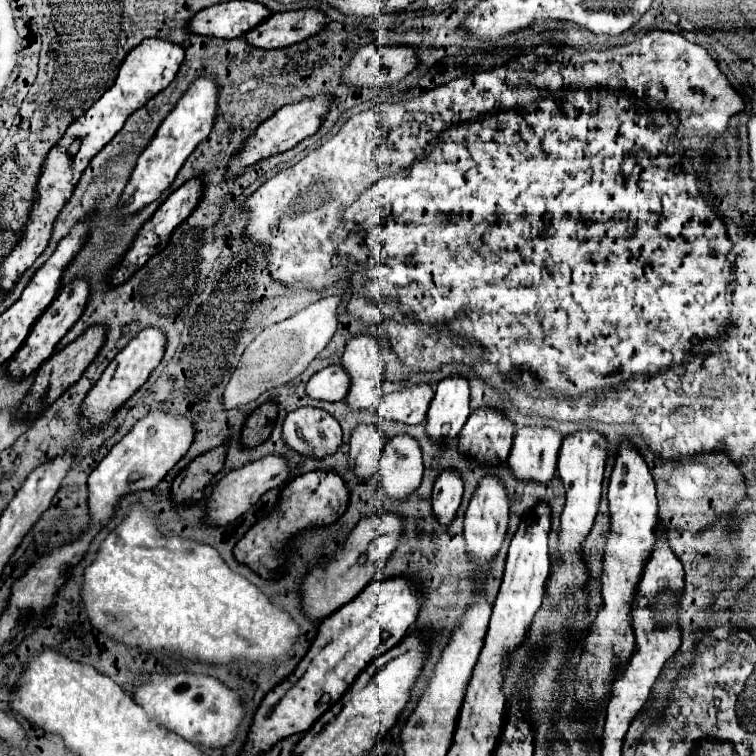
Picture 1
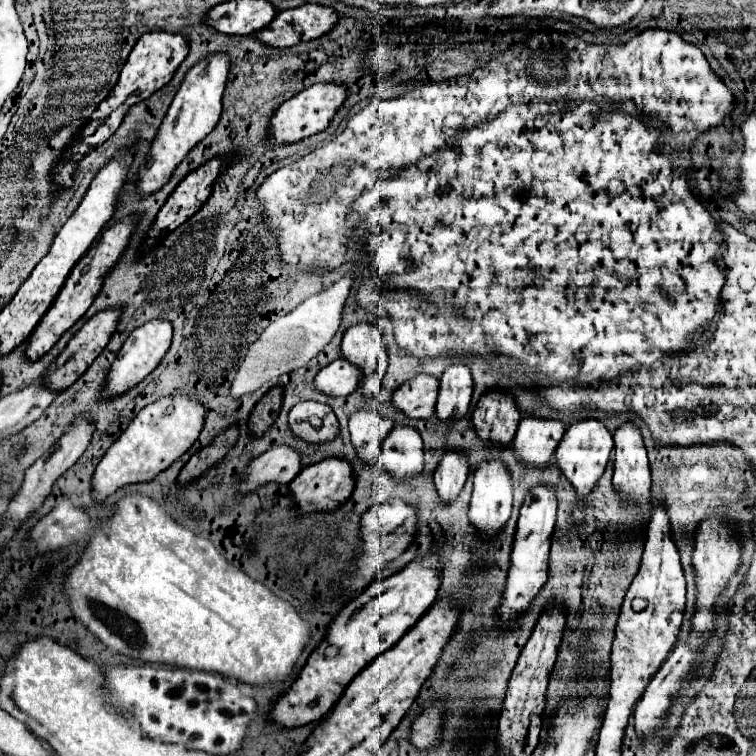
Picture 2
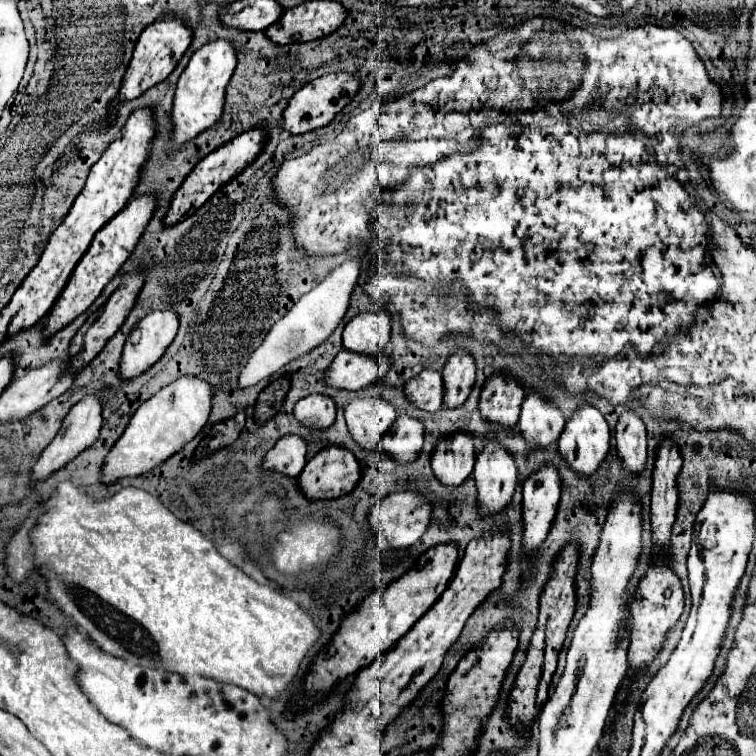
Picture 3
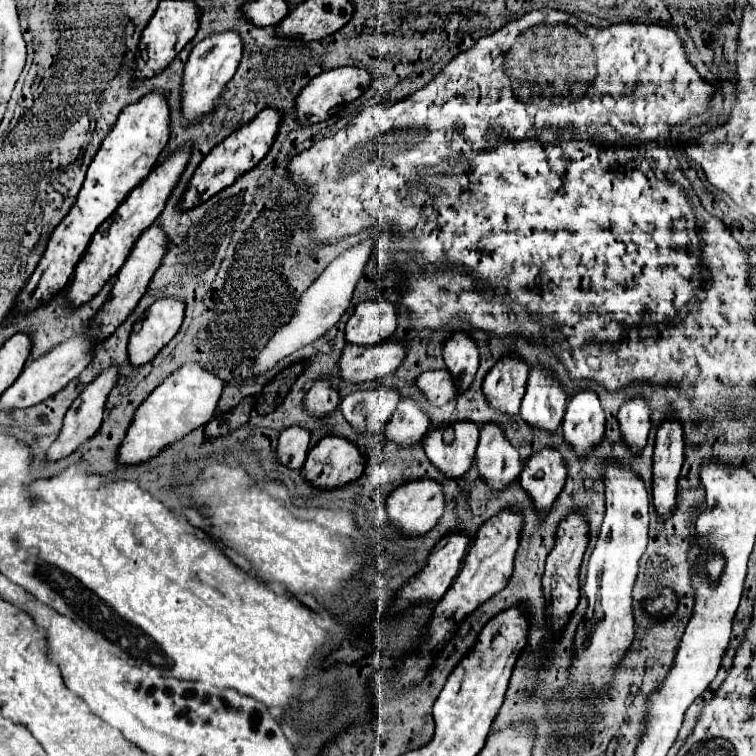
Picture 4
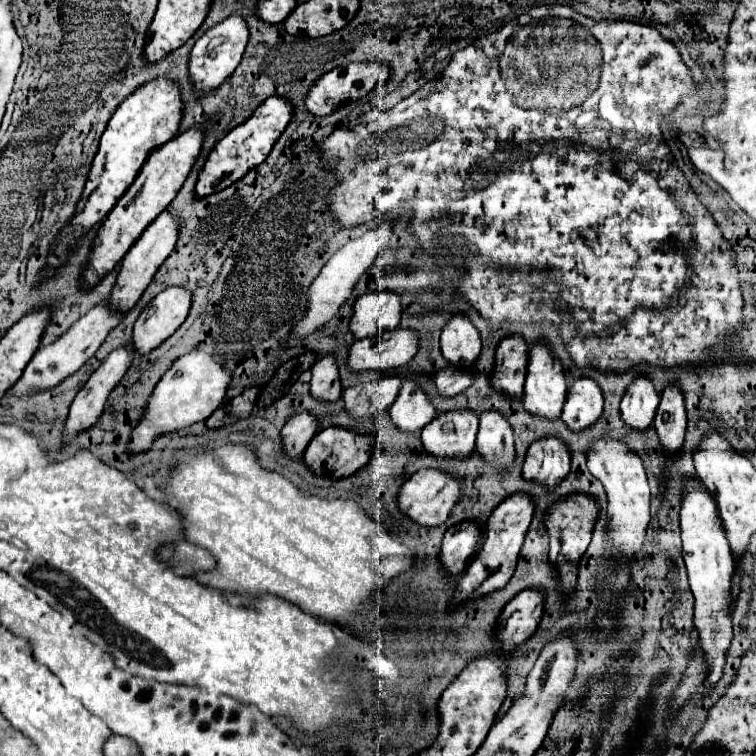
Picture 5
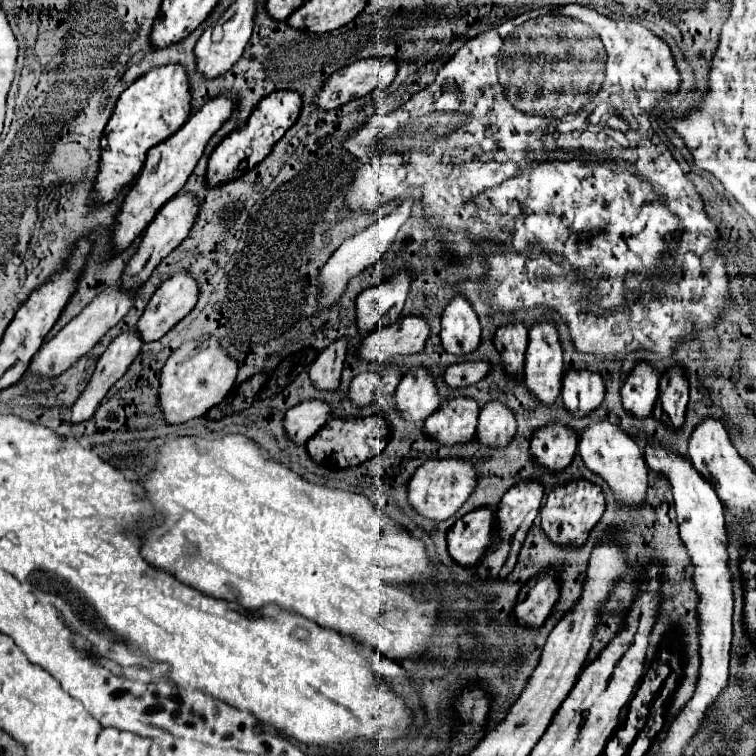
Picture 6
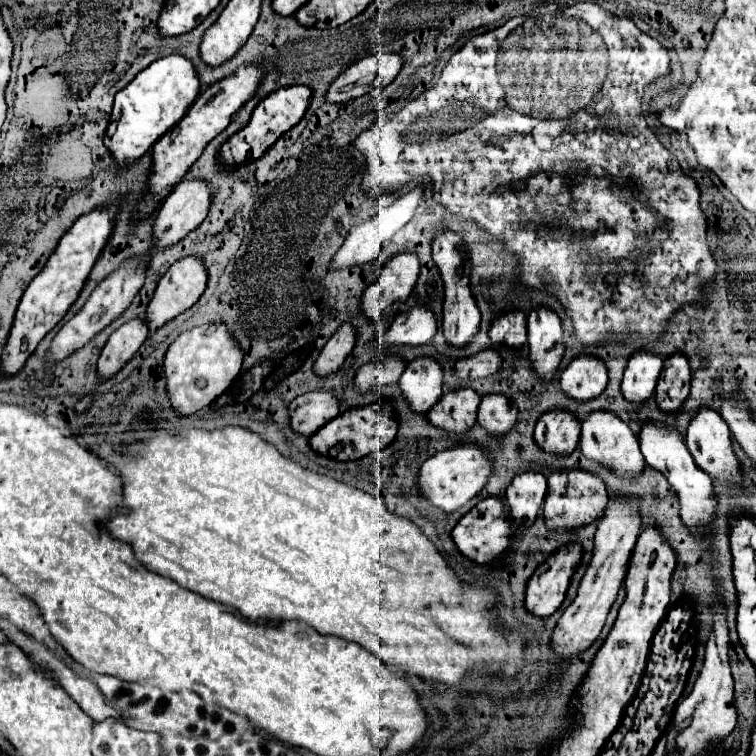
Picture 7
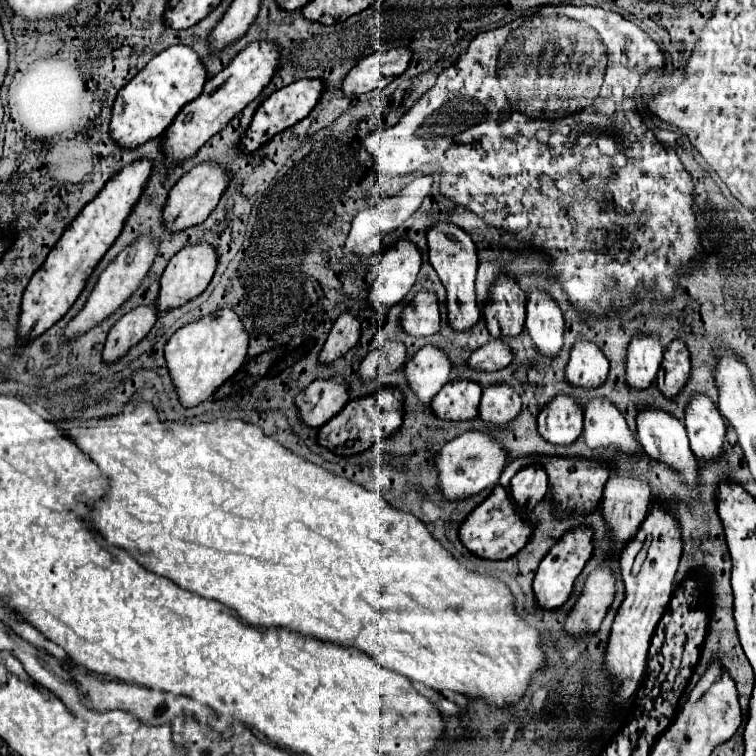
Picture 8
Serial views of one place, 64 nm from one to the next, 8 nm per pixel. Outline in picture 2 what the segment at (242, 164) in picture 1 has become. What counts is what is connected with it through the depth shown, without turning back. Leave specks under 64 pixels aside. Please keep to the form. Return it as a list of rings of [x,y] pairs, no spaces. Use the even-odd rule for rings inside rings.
[[[318,82],[310,86],[308,90],[298,92],[294,98],[284,102],[280,110],[276,110],[276,116],[272,118],[272,138],[274,142],[296,142],[306,136],[312,136],[316,132],[322,132],[328,128],[334,114],[344,106],[348,98],[348,86],[342,82]]]

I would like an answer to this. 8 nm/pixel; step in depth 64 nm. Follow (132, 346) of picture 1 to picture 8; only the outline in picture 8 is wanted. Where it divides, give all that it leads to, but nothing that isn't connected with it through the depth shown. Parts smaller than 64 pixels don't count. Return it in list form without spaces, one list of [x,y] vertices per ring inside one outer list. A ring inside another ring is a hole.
[[[208,242],[186,244],[182,250],[178,250],[170,258],[170,262],[168,262],[168,266],[166,266],[164,274],[162,274],[162,280],[160,280],[160,296],[156,300],[156,304],[158,304],[156,310],[162,312],[162,310],[176,308],[176,306],[188,302],[190,298],[202,294],[206,290],[208,282],[212,280],[216,266],[218,266],[218,254],[216,254],[216,248],[212,244],[208,244]]]

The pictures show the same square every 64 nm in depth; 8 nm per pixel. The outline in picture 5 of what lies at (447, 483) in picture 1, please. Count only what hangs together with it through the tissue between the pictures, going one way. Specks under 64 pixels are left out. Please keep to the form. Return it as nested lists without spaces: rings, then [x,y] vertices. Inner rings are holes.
[[[468,408],[440,412],[422,430],[422,444],[436,456],[468,456],[474,450],[478,414]]]

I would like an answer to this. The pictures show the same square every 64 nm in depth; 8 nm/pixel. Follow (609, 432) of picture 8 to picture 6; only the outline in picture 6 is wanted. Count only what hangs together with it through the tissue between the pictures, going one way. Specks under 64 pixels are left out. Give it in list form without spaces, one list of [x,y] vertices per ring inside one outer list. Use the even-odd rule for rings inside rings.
[[[608,418],[590,420],[590,424],[580,434],[578,452],[584,464],[610,484],[616,494],[616,500],[624,502],[626,506],[636,506],[644,502],[648,488],[648,466],[644,462],[640,446],[620,424],[614,424]]]

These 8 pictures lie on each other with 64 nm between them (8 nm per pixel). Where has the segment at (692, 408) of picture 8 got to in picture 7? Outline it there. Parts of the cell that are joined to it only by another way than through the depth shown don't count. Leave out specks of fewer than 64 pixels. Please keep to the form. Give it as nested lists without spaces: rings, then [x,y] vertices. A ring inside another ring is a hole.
[[[702,406],[696,412],[696,416],[692,416],[690,426],[686,430],[686,442],[688,442],[688,450],[692,450],[692,456],[694,456],[696,464],[704,472],[708,472],[712,478],[730,480],[730,482],[740,482],[742,480],[738,458],[734,456],[732,446],[730,446],[730,430],[716,410],[712,410],[708,406]]]

